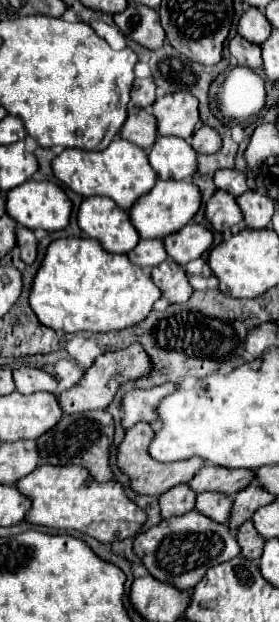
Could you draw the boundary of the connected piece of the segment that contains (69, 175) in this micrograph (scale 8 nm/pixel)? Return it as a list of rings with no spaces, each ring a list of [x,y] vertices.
[[[114,138],[112,144],[102,152],[82,152],[82,150],[64,150],[60,156],[52,160],[54,176],[82,196],[108,196],[122,210],[130,210],[130,206],[156,184],[156,172],[148,164],[148,154],[138,146]]]

